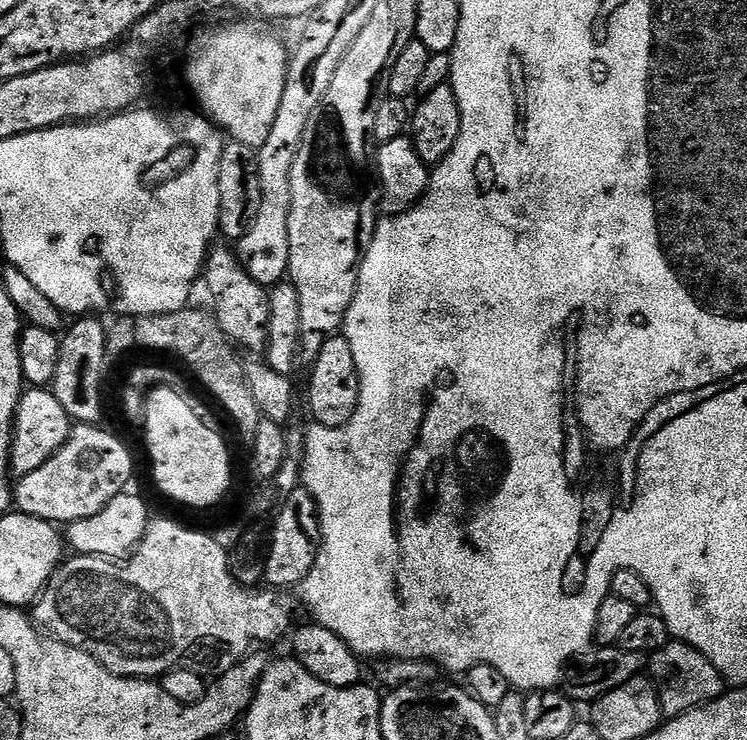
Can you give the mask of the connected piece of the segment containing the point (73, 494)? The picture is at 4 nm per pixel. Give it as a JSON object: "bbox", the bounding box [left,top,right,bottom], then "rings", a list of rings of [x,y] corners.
{"bbox":[14,424,132,526],"rings":[[[76,424],[73,427],[70,438],[67,442],[61,446],[54,455],[46,462],[42,462],[42,466],[38,466],[38,470],[34,470],[31,474],[19,477],[14,484],[14,504],[19,511],[24,512],[28,516],[34,518],[42,518],[43,520],[49,520],[50,523],[57,526],[67,526],[78,522],[82,518],[94,518],[94,514],[98,514],[98,510],[102,510],[102,506],[106,506],[110,502],[114,502],[114,498],[120,492],[125,491],[129,487],[128,479],[132,476],[132,452],[115,436],[112,432],[107,432],[104,426],[97,426],[95,424]]]}

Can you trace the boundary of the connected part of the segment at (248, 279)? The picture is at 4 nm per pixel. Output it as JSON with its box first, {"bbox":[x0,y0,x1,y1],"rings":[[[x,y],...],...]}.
{"bbox":[202,247,270,353],"rings":[[[213,247],[209,251],[208,259],[204,261],[202,273],[203,283],[208,283],[208,292],[216,303],[214,315],[218,326],[224,331],[225,336],[232,341],[233,345],[245,348],[248,352],[263,353],[268,346],[268,323],[270,322],[270,302],[268,301],[269,289],[255,280],[242,263],[239,255],[228,248]]]}

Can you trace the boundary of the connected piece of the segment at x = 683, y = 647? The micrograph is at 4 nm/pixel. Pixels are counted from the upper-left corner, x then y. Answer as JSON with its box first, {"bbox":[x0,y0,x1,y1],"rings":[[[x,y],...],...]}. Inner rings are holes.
{"bbox":[646,642,726,718],"rings":[[[669,642],[662,650],[651,653],[646,672],[660,699],[661,713],[668,718],[686,714],[691,708],[703,708],[726,691],[726,681],[720,671],[688,644]]]}

